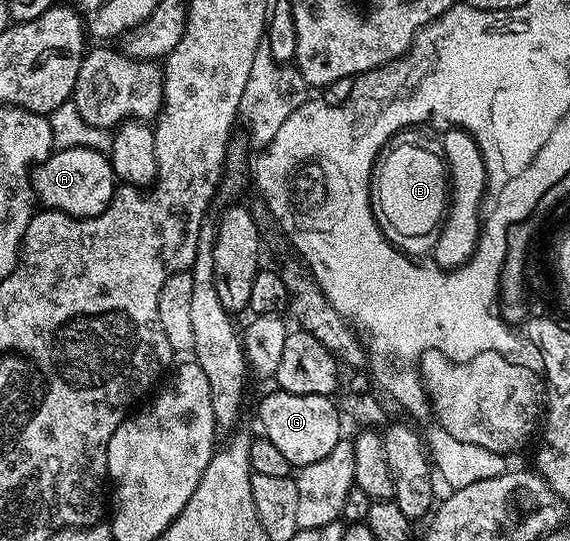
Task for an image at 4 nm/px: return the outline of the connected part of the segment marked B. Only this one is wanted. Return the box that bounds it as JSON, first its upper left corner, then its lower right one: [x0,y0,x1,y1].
[370,132,448,255]

